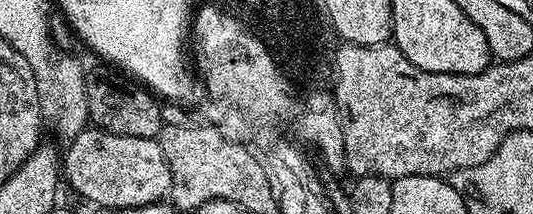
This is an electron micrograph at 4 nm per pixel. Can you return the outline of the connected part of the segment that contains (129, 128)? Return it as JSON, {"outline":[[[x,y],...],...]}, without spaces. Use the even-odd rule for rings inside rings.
{"outline":[[[109,65],[102,66],[95,68],[94,71],[86,70],[85,73],[85,96],[89,110],[89,123],[96,130],[115,133],[119,137],[156,139],[163,126],[158,96],[120,70]]]}

